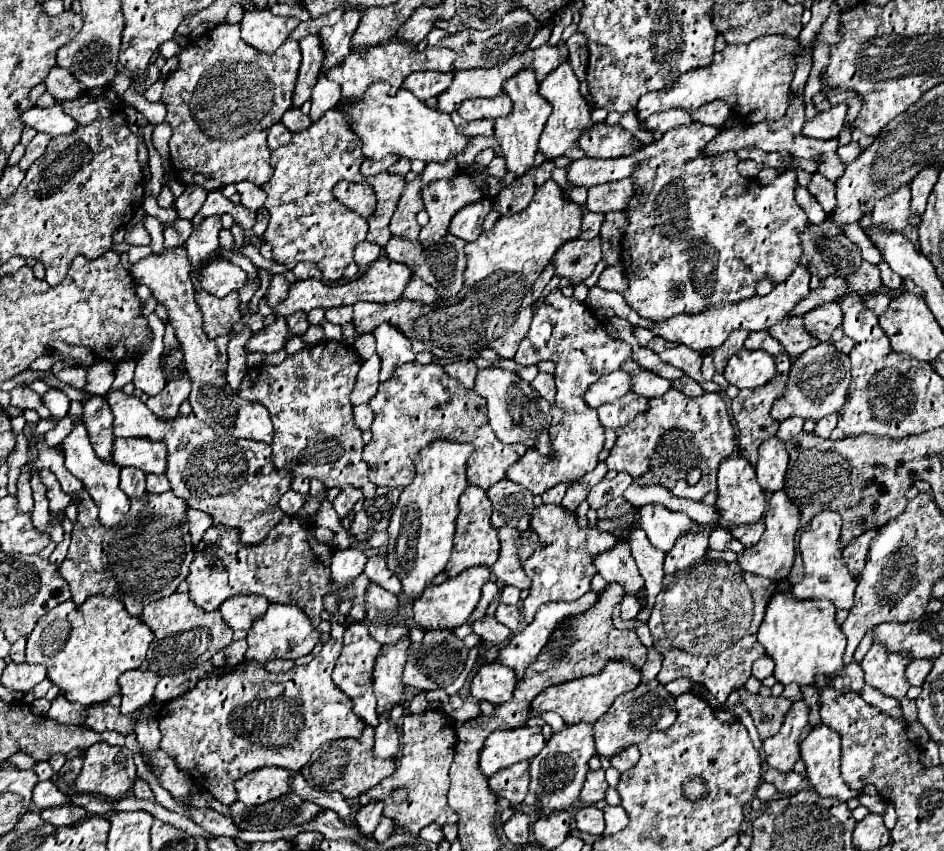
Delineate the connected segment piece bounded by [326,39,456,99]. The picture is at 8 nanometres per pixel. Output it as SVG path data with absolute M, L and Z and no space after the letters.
M392 39L386 45L352 49L350 55L346 55L344 63L332 67L326 73L326 77L330 81L336 81L342 87L342 97L344 99L360 99L364 95L364 91L368 89L368 85L374 83L374 81L386 81L390 85L389 94L395 95L398 89L402 87L406 75L410 75L414 71L440 71L440 73L450 73L454 59L456 59L456 55L450 49L426 47L424 51L418 51L414 45L410 45L406 41Z

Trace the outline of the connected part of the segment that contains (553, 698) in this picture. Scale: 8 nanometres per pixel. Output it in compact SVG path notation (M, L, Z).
M612 661L598 675L552 685L546 691L538 693L538 697L532 701L532 711L536 711L536 713L554 711L564 719L566 725L576 725L580 721L594 723L598 717L602 717L608 711L608 707L614 703L614 699L618 695L636 689L638 683L640 683L640 671L630 667L626 661Z

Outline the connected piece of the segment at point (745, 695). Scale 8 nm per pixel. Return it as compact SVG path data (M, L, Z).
M738 689L744 707L750 711L754 725L758 727L760 739L768 739L776 735L776 731L782 727L782 721L792 705L792 699L786 697L762 697L762 695L750 695L746 689Z

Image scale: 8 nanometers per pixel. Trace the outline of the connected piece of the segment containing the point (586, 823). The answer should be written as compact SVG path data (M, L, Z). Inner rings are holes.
M586 805L576 813L576 827L584 833L600 835L604 831L604 813L594 805Z

